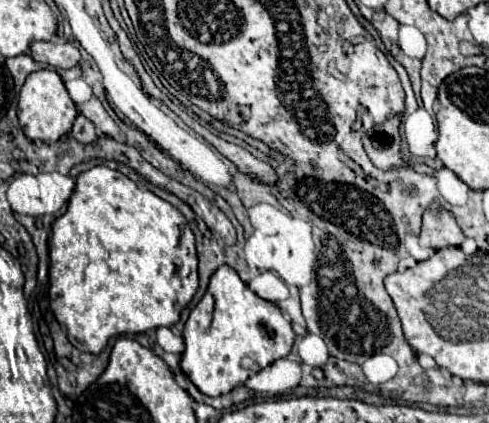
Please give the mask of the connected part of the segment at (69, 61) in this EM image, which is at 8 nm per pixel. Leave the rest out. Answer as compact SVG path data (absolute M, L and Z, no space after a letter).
M34 41L30 47L30 57L40 63L48 63L54 67L70 69L80 61L80 51L70 43L50 43L50 41Z

